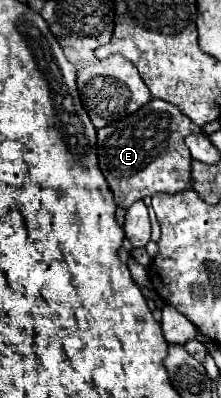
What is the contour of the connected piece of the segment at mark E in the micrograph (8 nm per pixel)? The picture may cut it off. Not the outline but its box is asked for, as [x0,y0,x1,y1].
[98,98,202,208]

